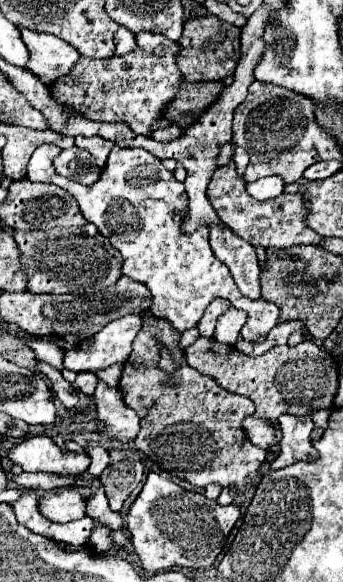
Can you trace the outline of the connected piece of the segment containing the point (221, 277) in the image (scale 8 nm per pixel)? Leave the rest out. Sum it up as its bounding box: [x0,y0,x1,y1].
[27,144,280,341]

